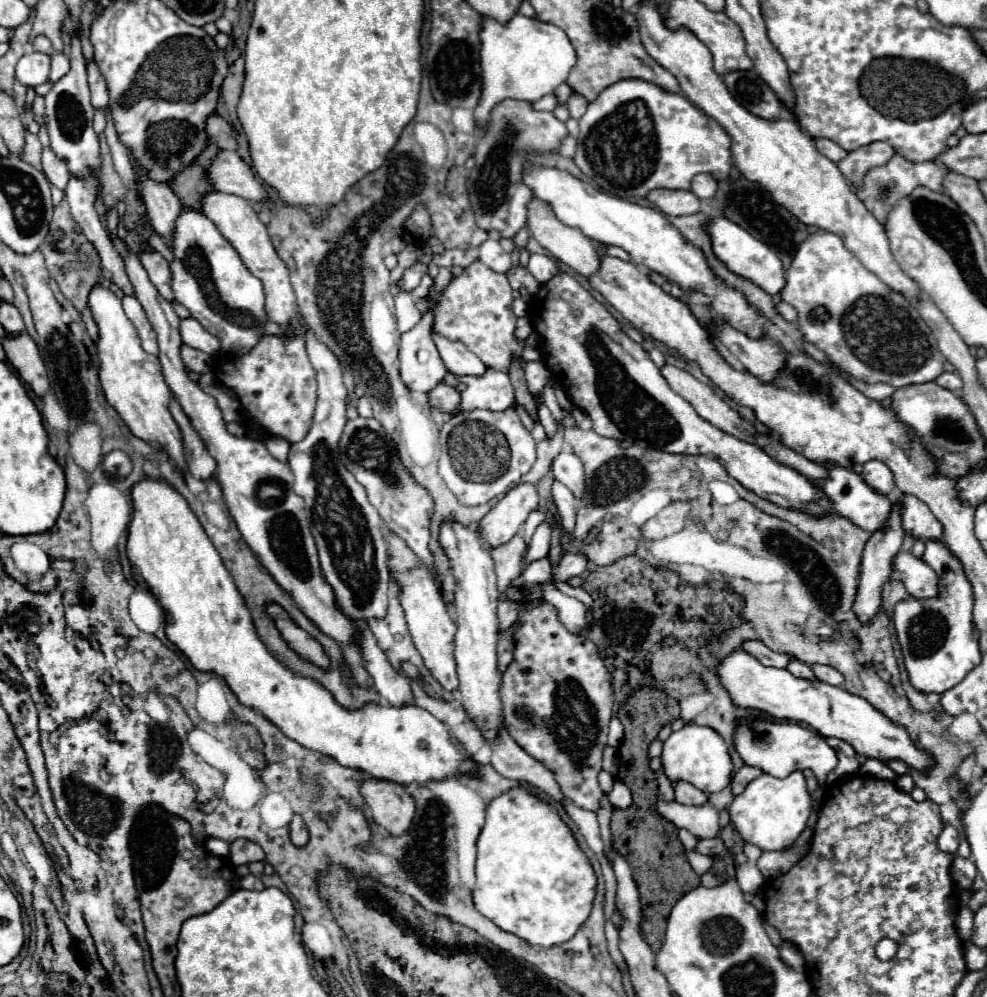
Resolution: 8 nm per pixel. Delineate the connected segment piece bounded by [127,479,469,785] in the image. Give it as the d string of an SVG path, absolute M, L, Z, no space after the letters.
M145 479L137 483L133 487L131 497L133 519L129 525L127 557L133 567L133 577L141 587L145 585L145 589L149 589L157 597L157 601L165 609L165 633L169 641L175 643L187 655L195 669L213 671L221 675L243 705L265 715L293 741L323 755L329 755L345 767L371 773L377 779L395 781L399 785L439 781L453 775L459 769L459 765L469 759L469 755L463 749L457 749L451 743L447 727L421 707L383 707L369 703L363 709L347 711L341 705L337 705L333 695L321 685L317 685L313 679L297 677L287 667L283 667L267 651L265 643L255 633L249 609L245 607L229 571L223 567L217 549L205 535L197 517L191 513L187 501L181 495L177 495L177 491L173 491L173 487L169 487L169 483L165 483L163 479Z

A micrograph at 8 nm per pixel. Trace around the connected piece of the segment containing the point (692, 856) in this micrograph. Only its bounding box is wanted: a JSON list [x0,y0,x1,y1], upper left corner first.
[687,851,713,875]

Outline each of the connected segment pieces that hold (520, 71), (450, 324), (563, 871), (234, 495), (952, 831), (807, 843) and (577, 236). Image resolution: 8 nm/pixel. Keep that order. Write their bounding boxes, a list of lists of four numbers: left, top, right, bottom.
[[473,13,577,125],[427,261,523,373],[473,787,597,947],[113,239,353,643],[939,825,959,855],[757,829,811,879],[527,197,599,277]]

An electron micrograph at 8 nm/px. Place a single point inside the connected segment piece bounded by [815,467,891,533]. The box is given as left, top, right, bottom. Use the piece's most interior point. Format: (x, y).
(852, 498)

